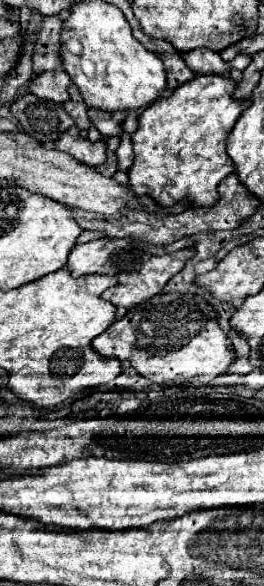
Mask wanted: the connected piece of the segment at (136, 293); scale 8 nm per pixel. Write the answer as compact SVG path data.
M102 238L102 240L88 242L88 244L76 244L66 266L70 268L72 276L84 276L84 274L116 276L118 286L106 290L102 294L104 300L110 300L116 306L134 308L134 306L142 304L144 300L160 294L162 288L168 284L168 280L184 268L184 264L186 264L186 260L190 260L190 256L194 256L194 248L184 248L184 250L172 252L172 254L164 254L164 256L152 256L152 254L140 252L136 248L136 242L128 242L128 240L120 240L120 238Z

